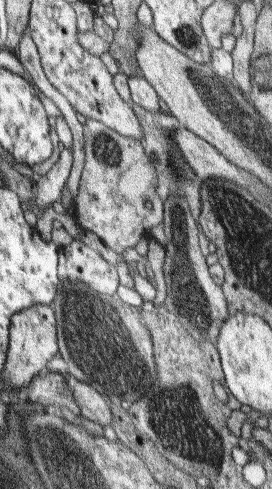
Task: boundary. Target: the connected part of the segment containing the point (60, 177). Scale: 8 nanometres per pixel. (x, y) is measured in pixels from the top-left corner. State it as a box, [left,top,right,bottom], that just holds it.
[35,149,74,214]

